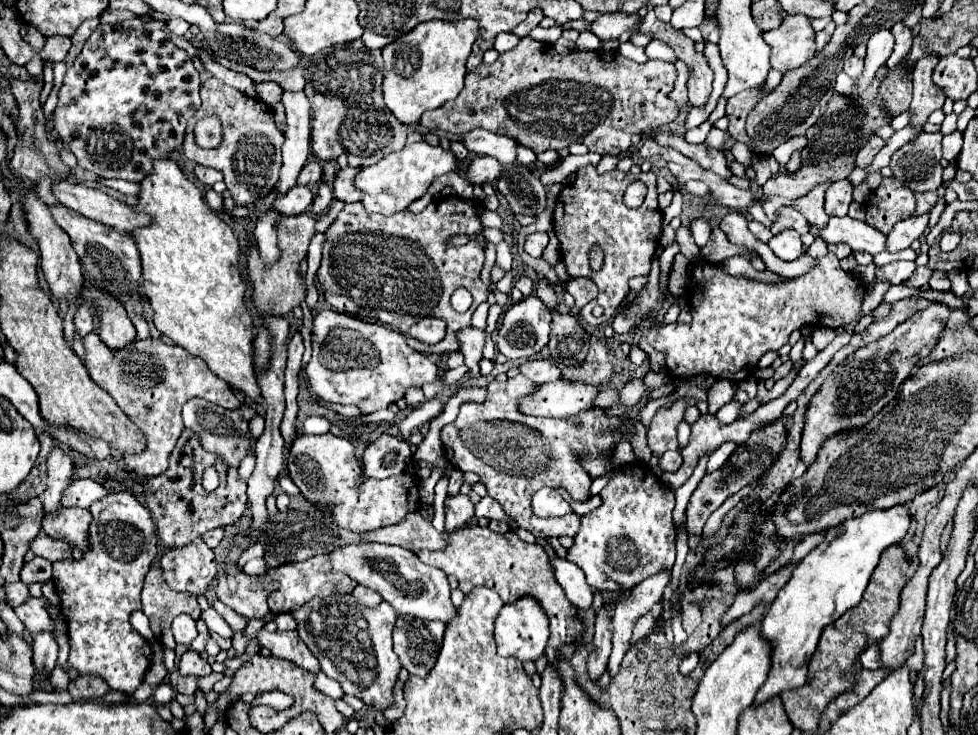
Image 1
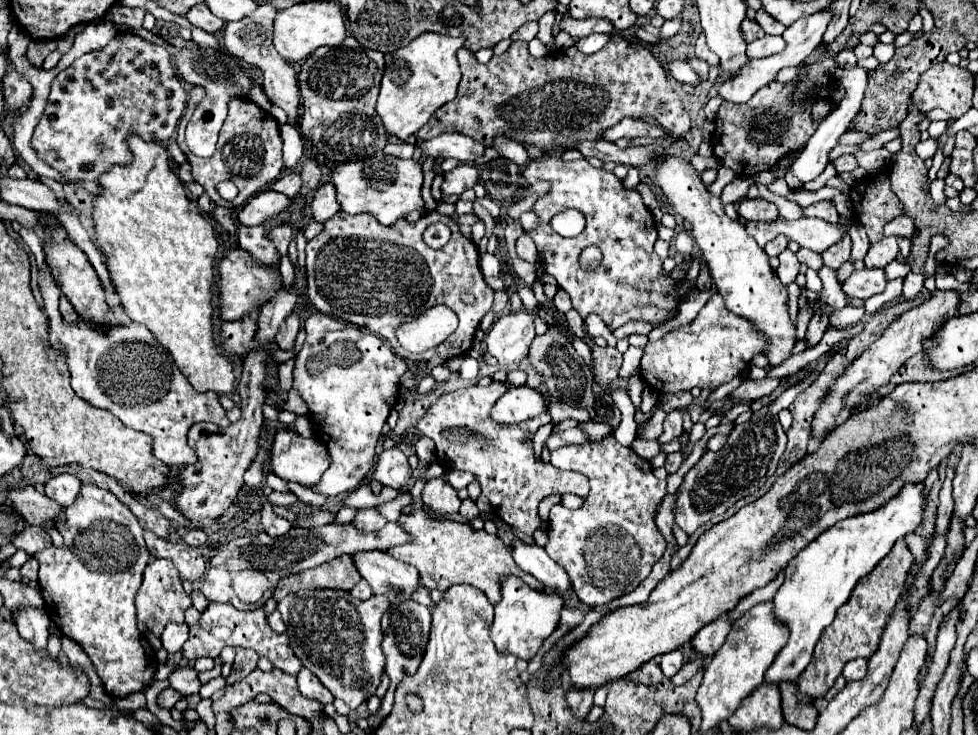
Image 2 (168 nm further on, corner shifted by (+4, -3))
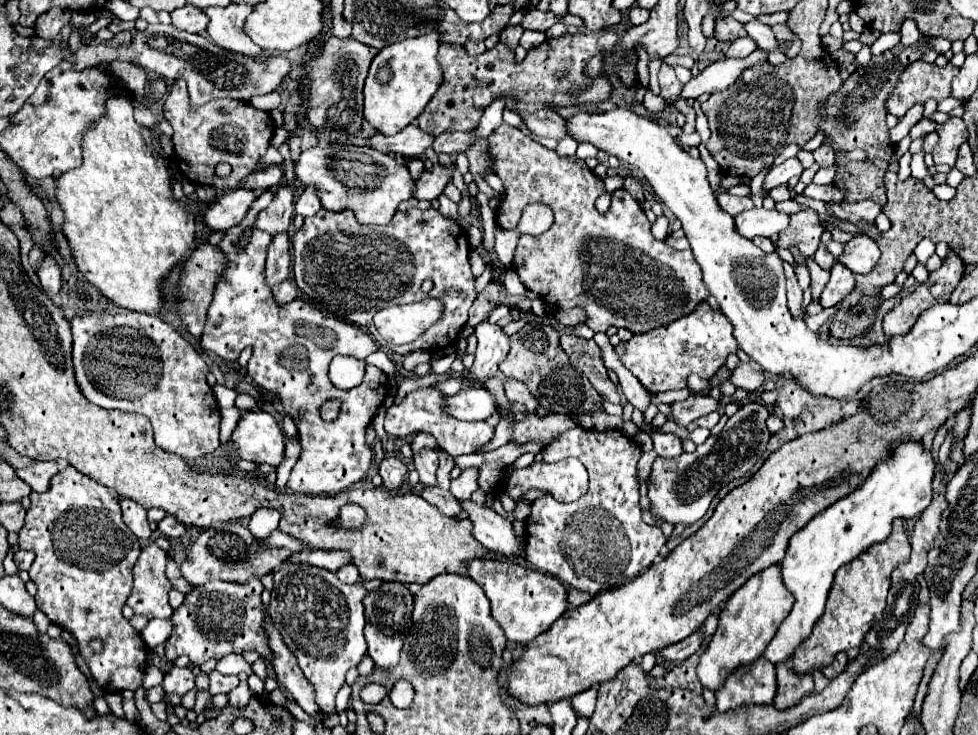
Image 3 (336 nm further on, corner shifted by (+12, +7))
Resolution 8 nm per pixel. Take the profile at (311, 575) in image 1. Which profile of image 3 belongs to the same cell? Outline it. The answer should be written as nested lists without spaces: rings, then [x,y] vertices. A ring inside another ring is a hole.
[[[304,549],[302,553],[292,557],[294,563],[308,563],[308,565],[316,565],[328,571],[338,571],[338,567],[348,565],[350,557],[346,555],[346,551],[314,551],[314,549]]]

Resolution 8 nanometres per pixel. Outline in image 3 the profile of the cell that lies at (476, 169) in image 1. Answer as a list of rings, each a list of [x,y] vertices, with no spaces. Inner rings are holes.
[[[434,165],[426,169],[416,181],[414,181],[414,197],[416,199],[438,199],[446,183],[452,179],[452,169],[454,167],[442,167]]]

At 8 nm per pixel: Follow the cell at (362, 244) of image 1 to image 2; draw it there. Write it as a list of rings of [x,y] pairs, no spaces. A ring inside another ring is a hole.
[[[340,211],[330,217],[324,223],[324,231],[306,245],[308,299],[322,313],[384,337],[394,353],[404,359],[428,361],[440,357],[442,361],[448,361],[468,353],[474,331],[494,301],[494,289],[484,283],[478,257],[476,245],[460,235],[458,225],[450,217],[440,215],[438,211],[424,213],[416,223],[398,219],[390,227],[378,223],[370,213],[348,215],[346,211]],[[436,221],[442,221],[452,229],[452,239],[440,251],[430,249],[422,239],[428,225]],[[464,293],[474,295],[472,305],[466,305],[460,299]],[[432,305],[448,305],[458,315],[460,325],[444,345],[428,349],[422,355],[412,355],[398,343],[396,327],[416,319]]]

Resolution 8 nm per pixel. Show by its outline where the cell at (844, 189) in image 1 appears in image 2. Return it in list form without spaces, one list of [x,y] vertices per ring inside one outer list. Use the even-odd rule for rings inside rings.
[[[818,201],[810,207],[806,207],[804,213],[806,213],[806,217],[820,217],[820,219],[828,219],[828,221],[838,221],[838,211],[832,201]]]

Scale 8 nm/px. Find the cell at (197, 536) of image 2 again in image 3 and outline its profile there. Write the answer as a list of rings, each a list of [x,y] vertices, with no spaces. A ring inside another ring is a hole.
[[[166,515],[158,523],[158,533],[166,539],[174,539],[174,537],[182,537],[186,533],[186,527],[182,523],[178,523],[176,519],[172,519],[172,515]]]

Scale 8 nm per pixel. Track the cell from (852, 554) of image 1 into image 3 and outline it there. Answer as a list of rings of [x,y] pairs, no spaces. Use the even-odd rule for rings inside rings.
[[[900,441],[888,459],[878,461],[872,473],[860,487],[832,503],[822,513],[814,515],[810,523],[792,535],[786,557],[782,561],[782,575],[788,591],[796,597],[790,615],[780,623],[776,637],[770,641],[764,657],[772,663],[788,661],[798,643],[802,643],[814,623],[824,613],[826,597],[832,587],[832,579],[838,567],[856,559],[870,545],[884,541],[890,535],[892,521],[896,517],[910,519],[922,513],[932,501],[932,477],[936,471],[936,459],[926,451],[922,441]]]

